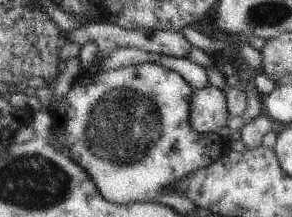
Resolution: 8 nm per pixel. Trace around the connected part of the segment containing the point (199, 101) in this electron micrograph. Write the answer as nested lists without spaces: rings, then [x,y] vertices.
[[[210,83],[193,93],[190,109],[191,126],[199,132],[209,134],[226,128],[230,119],[225,91]]]

